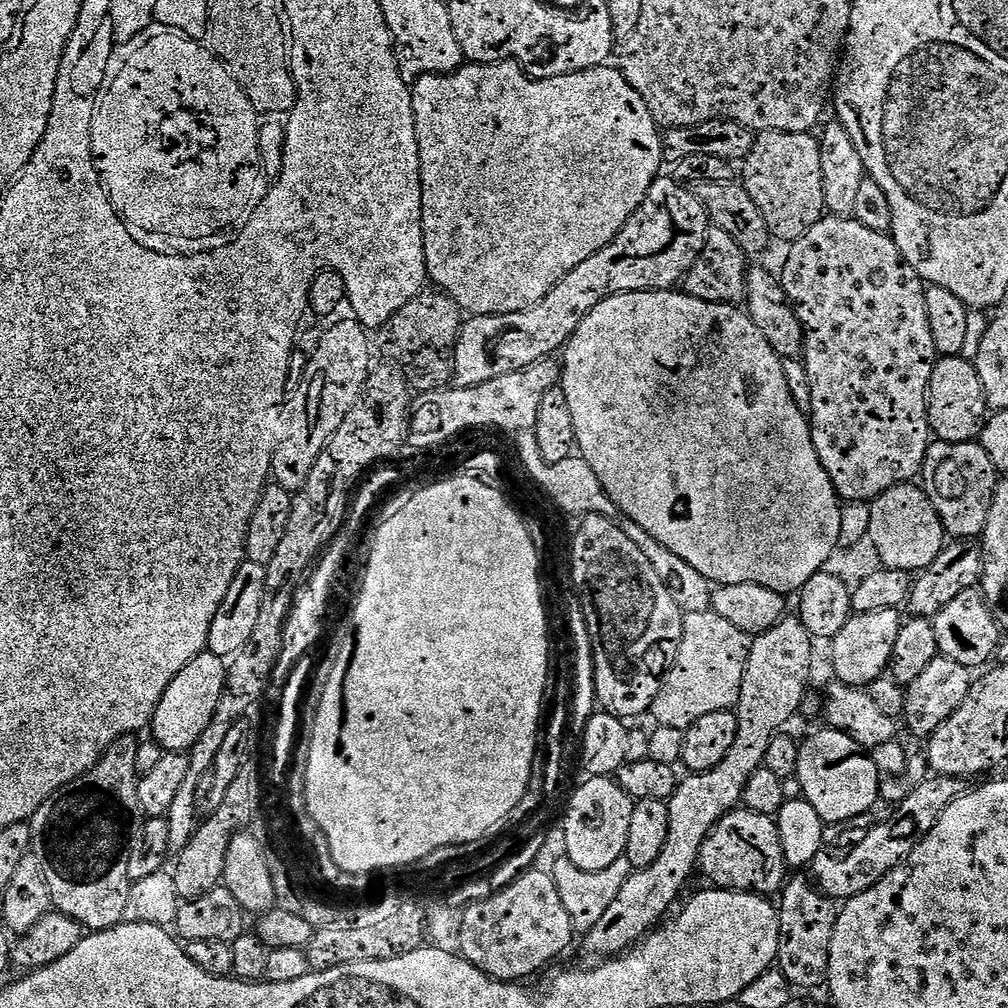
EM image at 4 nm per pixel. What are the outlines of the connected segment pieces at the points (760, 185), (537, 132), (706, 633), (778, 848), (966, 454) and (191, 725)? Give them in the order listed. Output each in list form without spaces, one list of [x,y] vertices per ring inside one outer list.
[[[762,132],[756,136],[748,159],[743,161],[744,189],[748,191],[750,198],[754,198],[754,206],[762,210],[762,218],[766,218],[768,233],[777,241],[791,242],[802,238],[802,234],[806,234],[806,230],[810,230],[810,226],[814,226],[826,214],[820,143],[812,132]]]
[[[500,60],[496,64],[473,64],[468,62],[456,72],[449,72],[447,76],[443,76],[442,74],[419,76],[411,85],[411,89],[412,105],[414,106],[414,122],[416,123],[416,137],[418,138],[418,150],[420,151],[422,230],[424,231],[424,249],[426,250],[428,279],[439,291],[444,292],[449,298],[455,300],[457,306],[467,313],[469,317],[514,314],[515,312],[530,310],[534,306],[538,306],[538,302],[542,302],[542,298],[546,298],[546,294],[550,294],[550,290],[554,290],[554,286],[558,286],[562,282],[562,278],[566,278],[566,274],[570,274],[570,270],[574,270],[574,266],[582,266],[582,262],[586,262],[586,258],[591,258],[593,254],[598,254],[598,250],[602,250],[610,242],[614,242],[614,238],[622,230],[622,226],[626,226],[626,222],[635,214],[638,206],[642,206],[642,202],[646,198],[646,190],[650,190],[650,186],[656,180],[656,177],[661,175],[662,168],[660,168],[660,164],[663,165],[665,163],[662,132],[657,125],[656,119],[650,114],[650,110],[646,106],[642,94],[638,94],[638,90],[634,90],[634,86],[630,86],[630,82],[626,82],[626,78],[620,72],[619,67],[616,66],[591,68],[590,70],[582,70],[581,72],[571,72],[558,78],[537,80],[529,75],[514,60]]]
[[[716,612],[688,613],[684,615],[682,642],[679,643],[678,654],[672,668],[664,676],[658,698],[652,703],[650,716],[659,726],[676,728],[684,731],[703,715],[717,710],[731,711],[739,704],[741,698],[742,678],[745,677],[746,662],[749,660],[751,637],[731,625],[726,618],[719,617]]]
[[[743,806],[737,808],[735,812],[726,814],[717,822],[712,833],[706,838],[700,851],[698,868],[701,873],[704,871],[705,878],[712,883],[709,885],[720,890],[755,892],[757,896],[767,897],[779,893],[786,883],[786,875],[784,876],[786,863],[782,850],[782,838],[775,819],[752,812]]]
[[[936,440],[929,443],[922,469],[922,487],[949,537],[958,540],[983,537],[997,483],[994,462],[990,462],[990,454],[986,454],[979,442],[967,444]]]
[[[210,651],[198,654],[190,666],[166,686],[166,694],[162,694],[162,702],[158,702],[158,710],[154,710],[154,718],[150,725],[150,733],[161,744],[163,751],[191,753],[192,747],[202,738],[211,719],[214,718],[218,702],[221,701],[224,687],[227,684],[228,667],[226,660],[215,656]]]

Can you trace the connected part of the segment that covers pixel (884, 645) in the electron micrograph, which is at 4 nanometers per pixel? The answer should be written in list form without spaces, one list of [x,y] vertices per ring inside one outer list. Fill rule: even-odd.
[[[899,608],[886,610],[873,610],[869,613],[855,613],[846,622],[846,626],[839,630],[836,637],[830,641],[832,647],[832,668],[836,671],[835,679],[842,684],[848,684],[851,688],[867,689],[880,675],[889,671],[894,654],[894,646],[898,643],[902,612]]]

